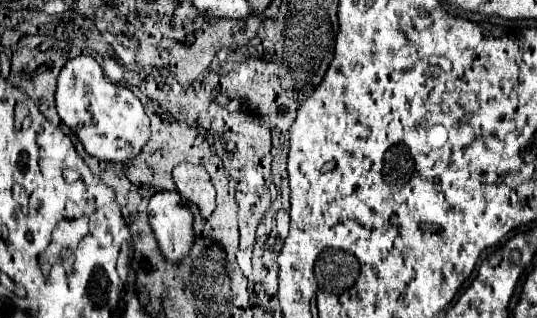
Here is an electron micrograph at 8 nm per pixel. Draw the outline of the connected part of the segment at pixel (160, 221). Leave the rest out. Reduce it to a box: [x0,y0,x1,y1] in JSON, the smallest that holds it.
[148,191,196,263]

